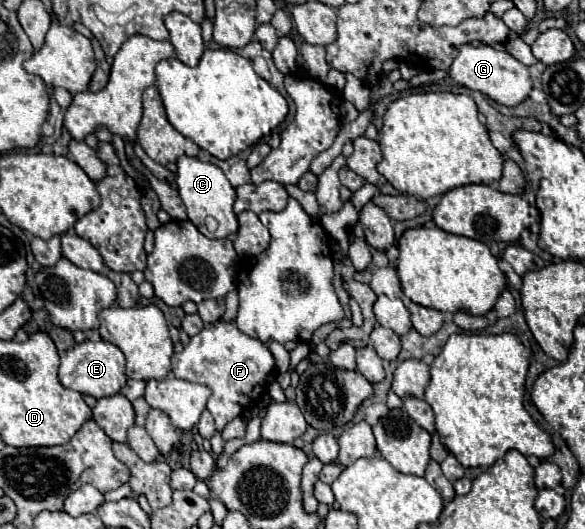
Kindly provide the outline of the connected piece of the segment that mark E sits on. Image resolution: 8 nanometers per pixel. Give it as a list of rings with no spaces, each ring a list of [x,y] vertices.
[[[84,340],[82,344],[76,344],[68,352],[64,352],[58,376],[66,388],[72,388],[80,394],[90,394],[94,398],[104,398],[104,396],[118,394],[126,384],[124,368],[126,368],[126,358],[118,346],[104,340],[100,342]]]

